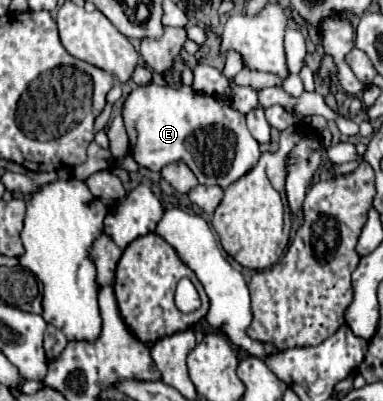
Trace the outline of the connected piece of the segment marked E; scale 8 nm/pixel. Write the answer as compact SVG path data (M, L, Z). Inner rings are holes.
M158 84L138 86L126 98L122 114L124 114L124 124L130 136L130 152L134 160L148 170L162 170L170 162L184 162L194 172L200 184L228 188L238 178L248 174L260 158L260 146L248 132L246 116L238 112L230 104L230 100L198 94L190 86L180 86L180 88L158 86Z

